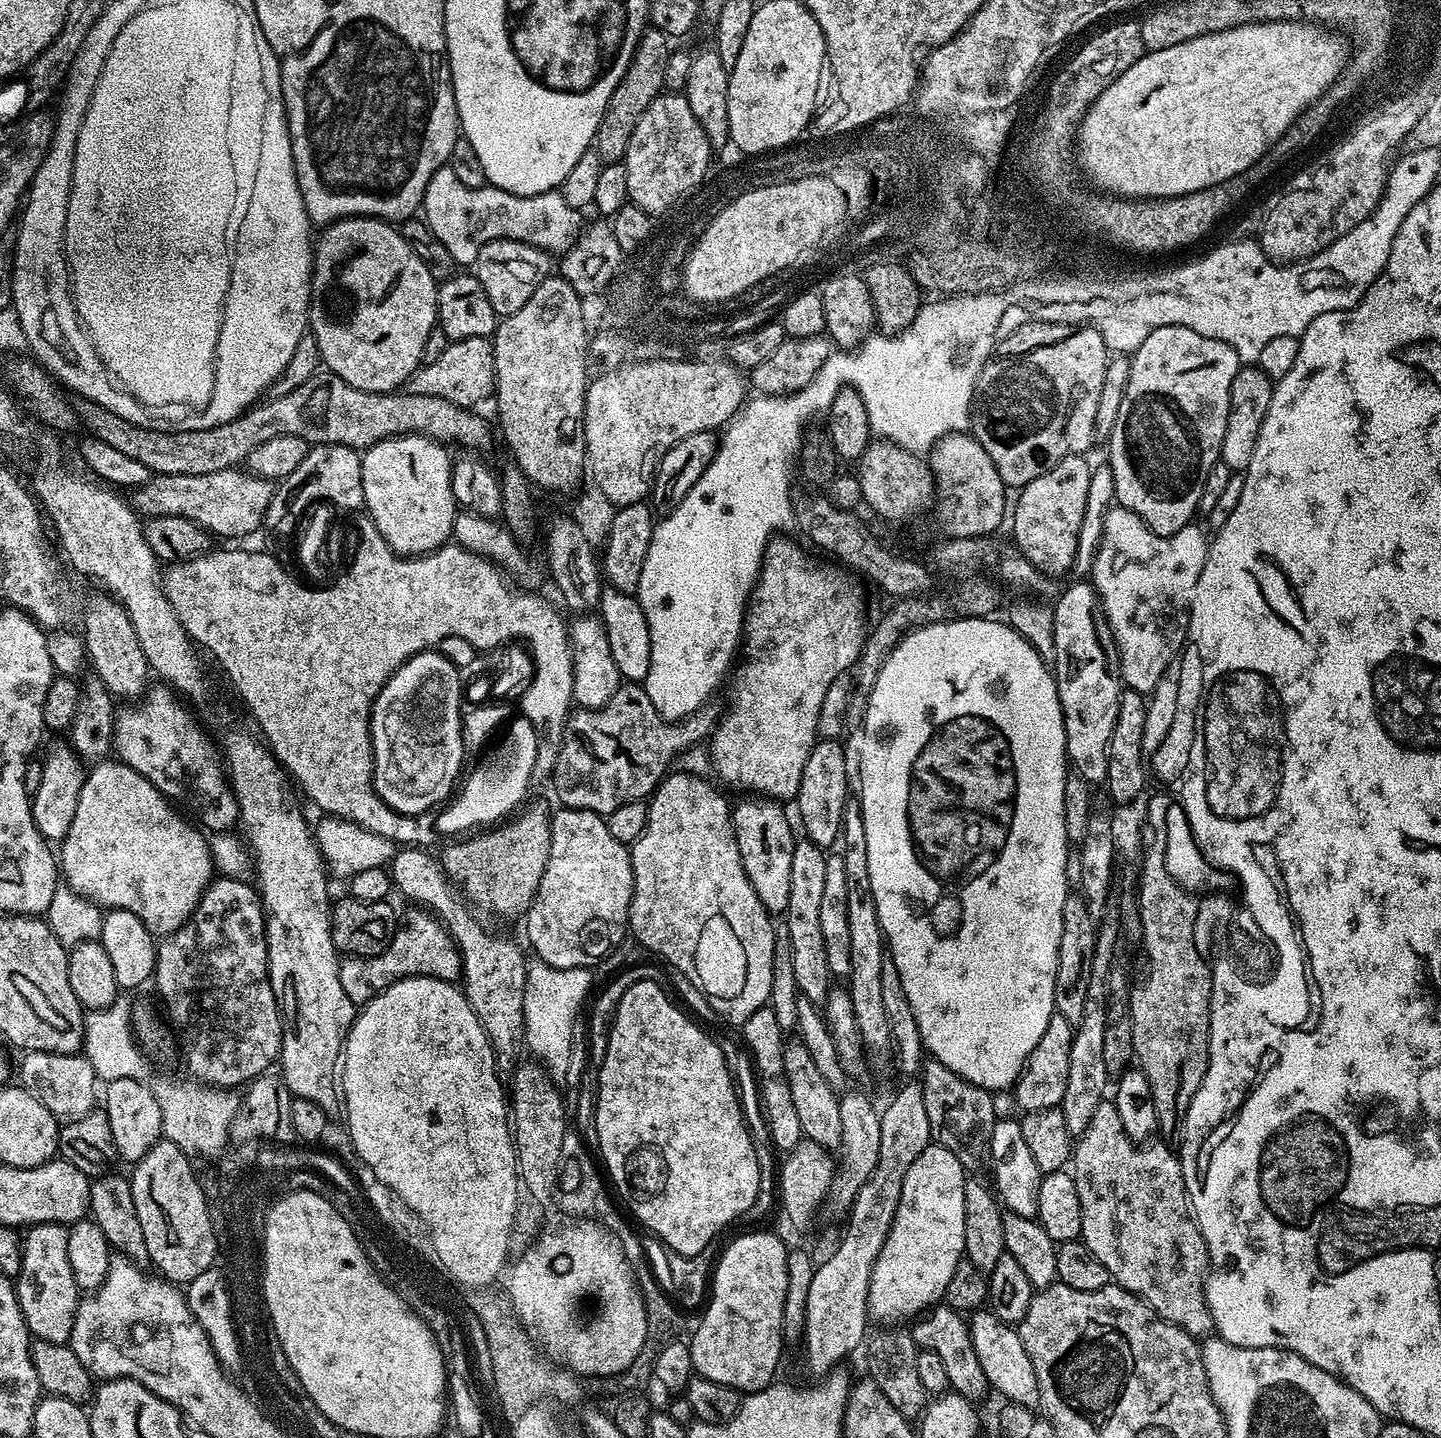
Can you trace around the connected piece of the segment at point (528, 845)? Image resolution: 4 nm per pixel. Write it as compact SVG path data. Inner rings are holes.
M523 812L517 820L509 819L499 826L457 839L460 840L457 844L446 845L444 853L438 856L444 873L463 892L465 900L496 916L523 917L527 913L550 858L549 813Z

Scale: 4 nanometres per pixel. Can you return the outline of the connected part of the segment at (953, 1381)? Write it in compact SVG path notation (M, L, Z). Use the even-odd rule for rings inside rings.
M947 1306L933 1307L927 1315L917 1319L911 1325L910 1331L917 1349L938 1354L938 1358L946 1370L948 1387L951 1391L962 1394L973 1402L979 1402L987 1392L990 1392L988 1379L982 1370L982 1362L978 1362L978 1354L974 1354L968 1320L956 1309Z

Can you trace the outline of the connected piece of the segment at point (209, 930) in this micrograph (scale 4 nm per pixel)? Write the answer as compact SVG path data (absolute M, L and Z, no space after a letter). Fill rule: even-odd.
M213 879L192 916L177 932L171 932L156 945L154 985L168 1011L166 1020L174 1033L178 1052L180 1048L184 1055L187 1075L213 1088L236 1090L265 1075L271 1069L268 1067L277 1063L284 1037L280 1005L268 977L264 906L257 889L249 884L244 880Z

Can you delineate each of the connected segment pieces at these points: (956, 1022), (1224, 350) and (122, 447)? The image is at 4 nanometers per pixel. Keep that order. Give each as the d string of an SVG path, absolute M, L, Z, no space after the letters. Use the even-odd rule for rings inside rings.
M945 618L935 624L922 625L912 631L905 632L897 646L893 649L889 657L886 658L881 672L874 682L873 692L870 694L869 705L866 706L866 714L862 727L864 741L860 744L860 809L862 818L866 826L866 855L870 862L870 890L874 894L874 902L878 910L878 922L880 929L884 931L886 937L886 948L894 960L894 966L897 967L898 977L901 979L902 990L905 991L906 998L909 999L910 1009L913 1011L914 1019L918 1024L918 1033L921 1035L923 1051L931 1059L942 1062L954 1074L961 1076L963 1080L968 1080L976 1084L979 1088L989 1090L1011 1089L1017 1078L1020 1077L1020 1071L1024 1069L1024 1064L1028 1061L1030 1050L1038 1046L1038 1038L1042 1038L1042 1033L1046 1030L1046 1022L1050 1022L1053 1012L1056 1011L1054 1002L1054 978L1058 970L1058 942L1062 942L1062 906L1070 894L1068 888L1068 847L1070 841L1066 834L1066 822L1064 821L1064 780L1068 777L1070 771L1070 761L1066 755L1068 747L1066 746L1066 734L1064 733L1064 711L1058 698L1056 689L1056 678L1053 669L1044 663L1044 659L1006 622L994 620L995 618L961 618L962 620L952 620Z
M1173 324L1154 330L1154 334L1150 334L1150 338L1146 338L1138 346L1136 352L1131 353L1130 359L1132 362L1130 382L1126 382L1126 394L1122 394L1122 406L1118 406L1118 422L1114 422L1112 435L1106 441L1109 460L1107 460L1107 463L1114 474L1115 503L1119 507L1138 514L1138 518L1142 518L1142 522L1154 534L1173 536L1178 530L1182 530L1186 525L1193 523L1195 516L1192 515L1197 515L1200 499L1202 498L1202 486L1206 486L1206 474L1210 474L1210 470L1220 459L1220 447L1222 446L1222 438L1226 434L1226 422L1228 421L1230 386L1234 382L1234 374L1238 374L1238 370L1242 366L1242 361L1240 355L1234 349L1226 346L1226 342L1206 338L1186 326L1174 326Z
M320 370L288 394L272 396L257 403L237 420L210 426L209 429L175 431L164 426L156 428L126 422L126 418L118 418L114 410L106 410L83 398L77 399L75 405L83 427L88 427L91 435L102 438L102 442L142 462L149 473L157 476L211 474L235 468L243 465L249 454L257 446L262 446L262 442L270 442L270 438L278 438L282 434L301 436L312 446L341 444L357 450L366 449L379 440L411 434L431 436L433 440L441 442L453 440L456 444L464 444L460 446L468 450L485 450L492 444L492 432L487 422L472 408L446 402L446 398L430 398L426 394L414 394L407 390L358 390L327 370Z

